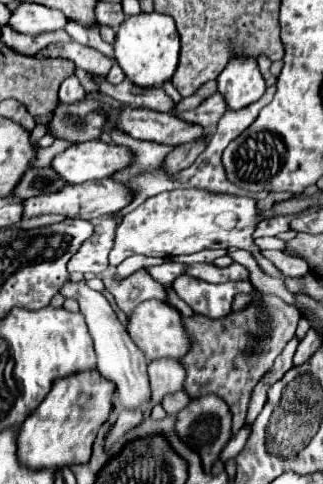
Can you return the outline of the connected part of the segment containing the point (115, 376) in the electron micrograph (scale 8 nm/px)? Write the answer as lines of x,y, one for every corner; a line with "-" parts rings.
66,281
60,287
60,295
66,299
76,299
80,305
82,315
86,317
88,329
92,333
94,339
94,349
98,355
98,371
110,379
118,393
120,393
120,403
126,409
134,409
140,407
146,399
150,399
150,383
148,383
148,375
146,375
146,355
142,355
142,351
138,351
138,347
134,347
134,341
130,339
130,335
126,335
126,327
118,321
114,309
110,307
110,303
106,301
106,297
98,291
92,291
86,281

